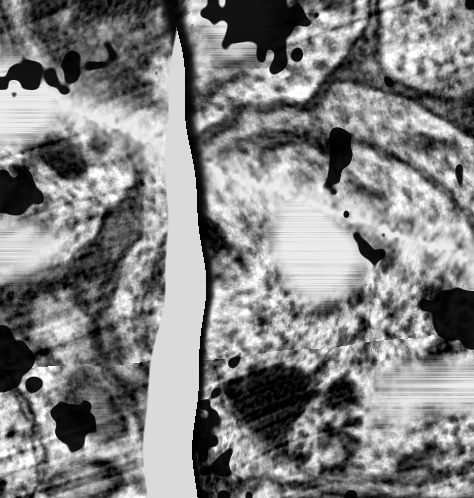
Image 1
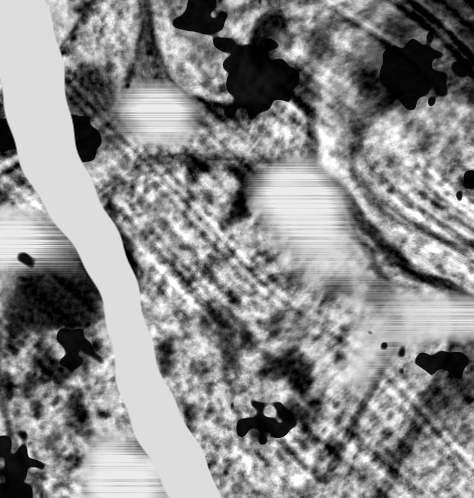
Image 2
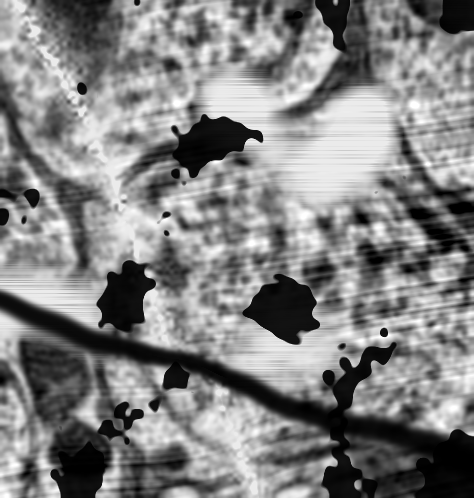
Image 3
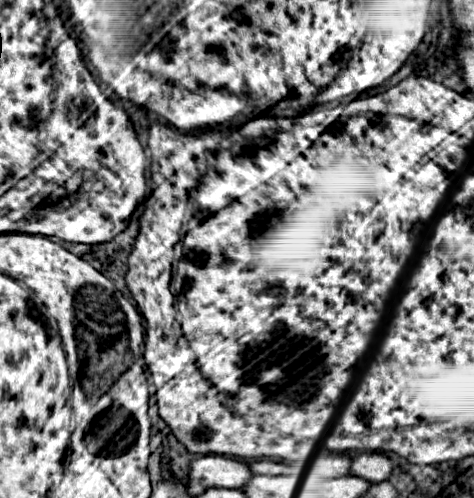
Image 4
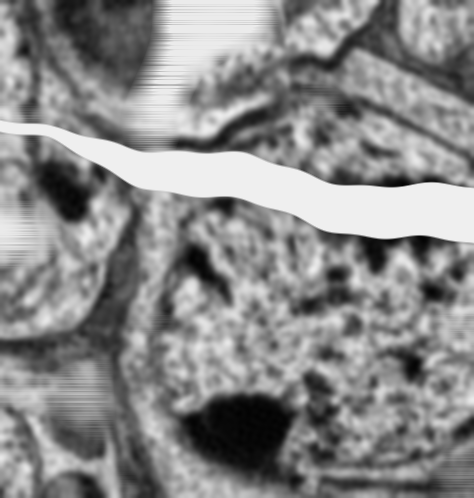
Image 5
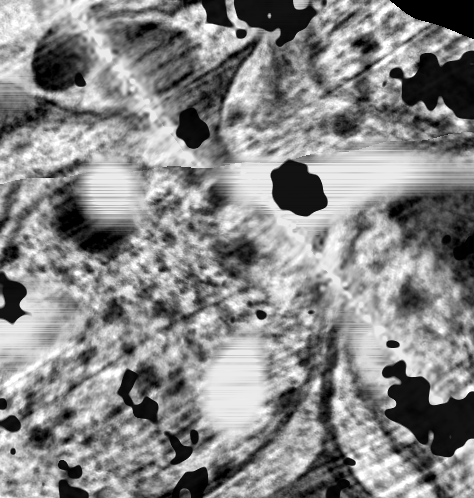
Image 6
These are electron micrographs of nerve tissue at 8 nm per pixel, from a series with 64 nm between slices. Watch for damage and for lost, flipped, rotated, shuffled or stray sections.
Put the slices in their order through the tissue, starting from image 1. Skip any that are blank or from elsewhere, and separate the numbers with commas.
1, 5, 2, 6, 4, 3

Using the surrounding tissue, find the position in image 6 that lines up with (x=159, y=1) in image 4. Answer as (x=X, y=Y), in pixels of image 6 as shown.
(x=442, y=221)

